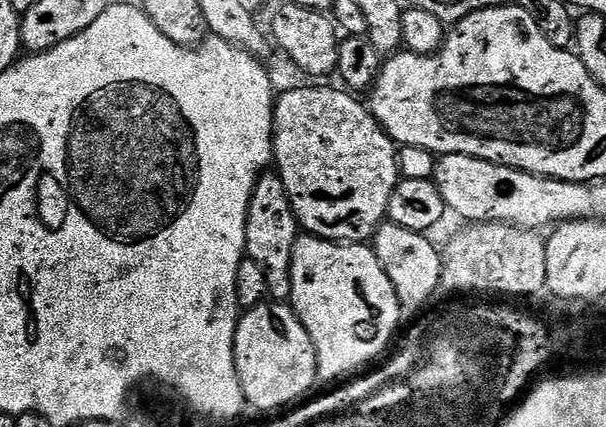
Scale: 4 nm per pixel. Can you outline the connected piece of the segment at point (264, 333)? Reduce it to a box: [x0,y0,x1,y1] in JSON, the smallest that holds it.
[233,301,318,411]

